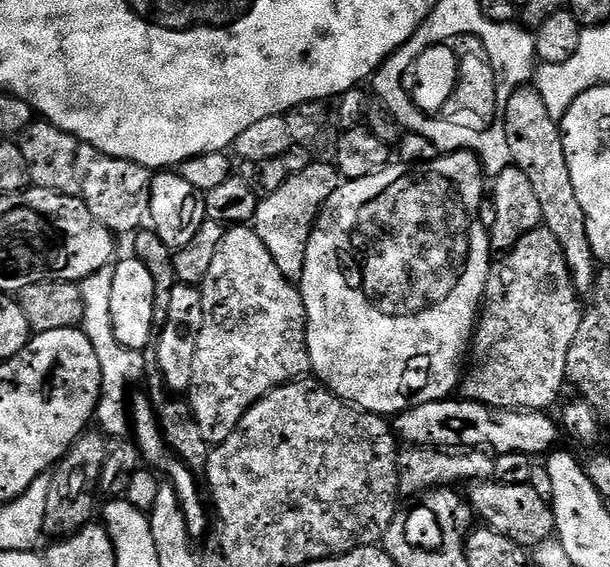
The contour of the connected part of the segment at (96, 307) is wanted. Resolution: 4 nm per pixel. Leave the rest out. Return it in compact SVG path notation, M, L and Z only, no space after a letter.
M112 265L98 269L98 273L82 280L80 283L84 306L82 330L90 345L94 345L94 353L98 353L100 362L100 400L96 402L95 422L97 424L100 422L99 430L105 436L124 437L130 431L130 392L128 393L128 390L143 377L145 356L134 349L126 349L126 345L122 345L114 337L114 321L110 317L112 286L114 286L114 266Z

